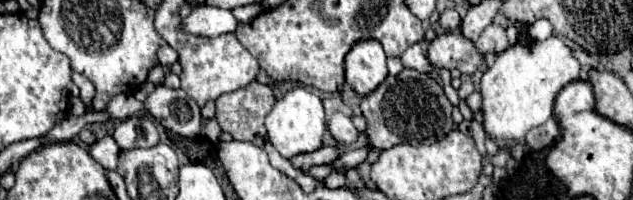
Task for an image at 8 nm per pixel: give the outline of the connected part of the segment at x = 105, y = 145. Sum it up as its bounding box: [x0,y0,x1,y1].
[89,137,119,171]

